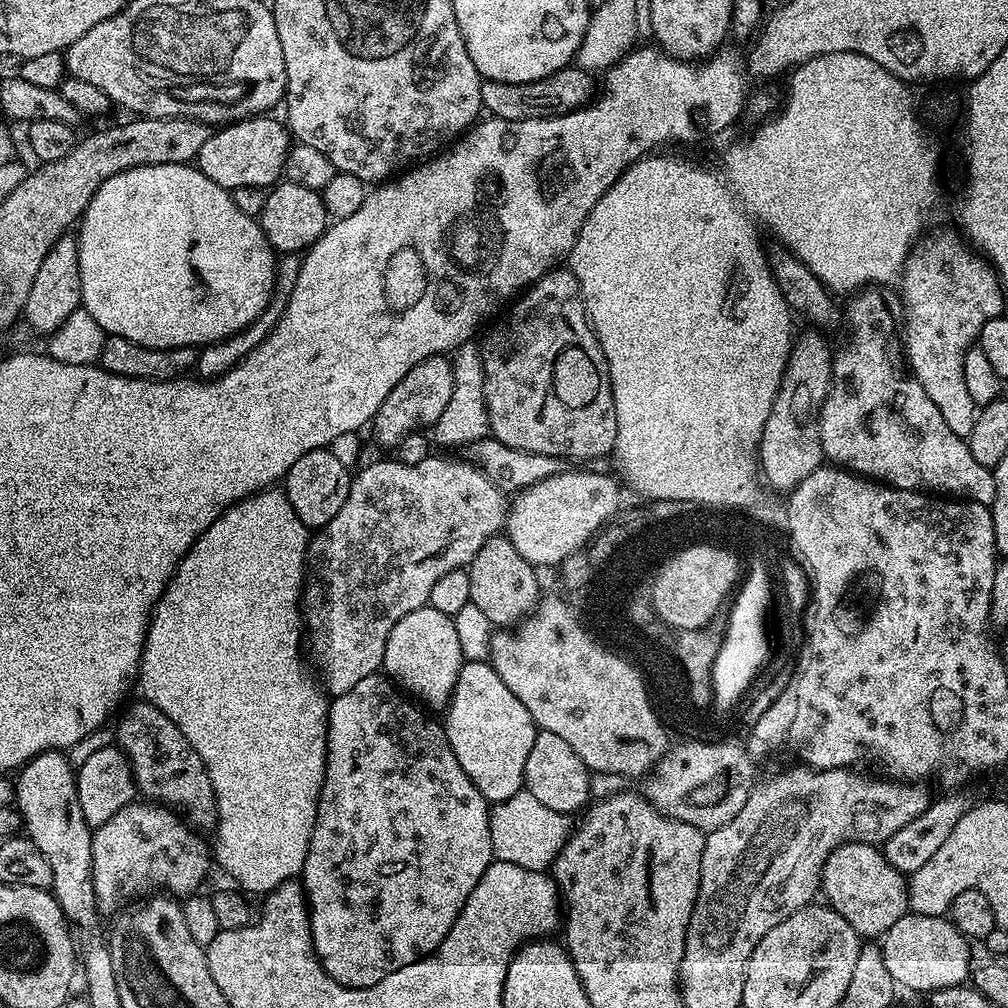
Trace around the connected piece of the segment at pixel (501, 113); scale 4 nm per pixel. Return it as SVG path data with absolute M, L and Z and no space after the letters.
M575 66L558 70L538 82L484 80L480 86L480 103L489 117L510 122L539 116L560 116L563 112L573 112L576 108L585 107L593 99L592 80L593 73Z

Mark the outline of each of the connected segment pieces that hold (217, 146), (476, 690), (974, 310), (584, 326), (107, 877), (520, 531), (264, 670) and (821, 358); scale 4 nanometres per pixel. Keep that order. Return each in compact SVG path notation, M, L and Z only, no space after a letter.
M268 114L250 116L247 120L237 120L225 124L206 138L202 150L196 155L195 163L210 182L229 190L238 186L258 186L267 189L275 185L284 175L284 163L290 147L290 133Z
M469 659L460 667L446 715L448 717L443 717L442 723L450 750L454 750L458 766L466 770L466 778L478 786L485 800L501 804L506 798L522 791L526 757L534 747L538 729L530 718L530 710L514 698L491 663Z
M955 231L953 232L940 232L937 236L930 237L928 241L925 239L923 242L913 244L912 251L906 258L904 270L898 277L900 300L904 303L902 348L904 344L907 367L922 386L922 390L926 390L930 402L938 406L942 418L946 418L946 426L950 426L954 434L967 438L970 430L974 430L978 405L966 391L962 362L964 355L979 341L982 326L986 326L986 322L994 318L1005 315L1006 292L1000 287L1000 278L996 269L981 253L973 250Z
M557 266L542 278L529 284L519 298L511 301L510 307L500 318L501 320L497 324L489 323L487 325L488 333L486 333L486 328L483 335L479 337L480 344L478 343L480 365L484 371L484 408L488 411L488 431L491 439L502 442L514 450L526 450L547 456L563 456L568 462L572 462L572 460L591 462L607 457L616 447L616 411L612 397L612 383L608 373L608 363L602 354L602 346L598 342L596 333L592 330L592 325L588 322L588 312L584 308L584 296L580 293L578 278L572 273L571 267Z
M133 802L118 810L118 814L110 818L110 822L98 826L92 834L90 846L92 885L97 909L104 914L115 913L125 902L143 897L149 890L163 890L176 898L187 898L193 895L199 889L196 887L207 878L208 867L213 867L214 864L213 857L210 855L210 844L208 848L207 842L200 836L203 835L189 826L183 815L177 814L173 809L159 802Z
M570 468L521 489L509 503L504 534L518 554L533 567L561 565L569 556L581 551L609 523L613 508L622 501L621 485L611 476L586 468Z
M265 490L256 493L255 496L248 496L245 500L238 500L232 507L227 508L214 523L205 530L199 538L194 542L194 546L180 560L180 565L176 567L176 572L172 576L172 580L168 583L168 588L160 595L159 602L152 609L152 619L148 621L148 633L144 639L144 649L142 650L142 658L140 659L140 674L138 677L139 687L144 687L143 699L147 703L152 704L158 710L162 710L162 714L166 714L166 718L170 718L170 722L174 722L174 726L178 726L178 730L182 730L186 742L190 742L190 746L194 746L194 750L198 750L198 758L202 758L202 762L206 766L206 770L210 774L210 782L214 786L214 794L216 795L216 826L214 835L220 839L220 845L215 845L214 860L220 868L229 876L230 879L236 880L235 887L243 890L245 893L260 892L259 894L267 894L273 892L279 884L285 884L287 880L297 879L303 873L304 863L306 862L306 854L310 850L310 838L314 834L314 822L316 821L316 803L320 797L322 790L322 782L324 781L324 756L328 753L328 706L330 703L329 697L326 695L323 687L315 679L308 680L308 676L304 673L304 664L300 661L300 644L302 648L302 609L300 606L300 598L304 587L304 569L306 567L306 557L308 554L308 541L310 539L310 529L300 521L298 514L294 514L294 506L290 506L290 502L285 498L283 491L280 490Z
M808 330L795 337L792 352L784 367L770 414L764 423L758 445L758 468L762 480L769 489L777 493L788 494L802 481L810 478L814 470L825 463L822 442L820 441L820 408L832 385L833 349L828 349L824 341L825 333L820 330Z

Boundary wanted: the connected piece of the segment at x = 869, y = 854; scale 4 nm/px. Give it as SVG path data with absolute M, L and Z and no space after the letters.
M843 844L834 849L820 869L820 888L825 901L861 938L883 937L909 911L905 873L894 870L874 844Z

